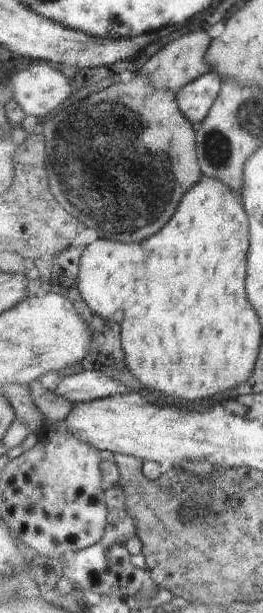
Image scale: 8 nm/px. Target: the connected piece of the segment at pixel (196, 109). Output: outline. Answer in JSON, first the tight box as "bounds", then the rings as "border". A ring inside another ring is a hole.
{"bounds":[178,72,223,126],"border":[[[211,72],[188,84],[178,92],[180,109],[192,122],[198,126],[205,122],[212,108],[220,98],[223,82],[219,73]]]}

